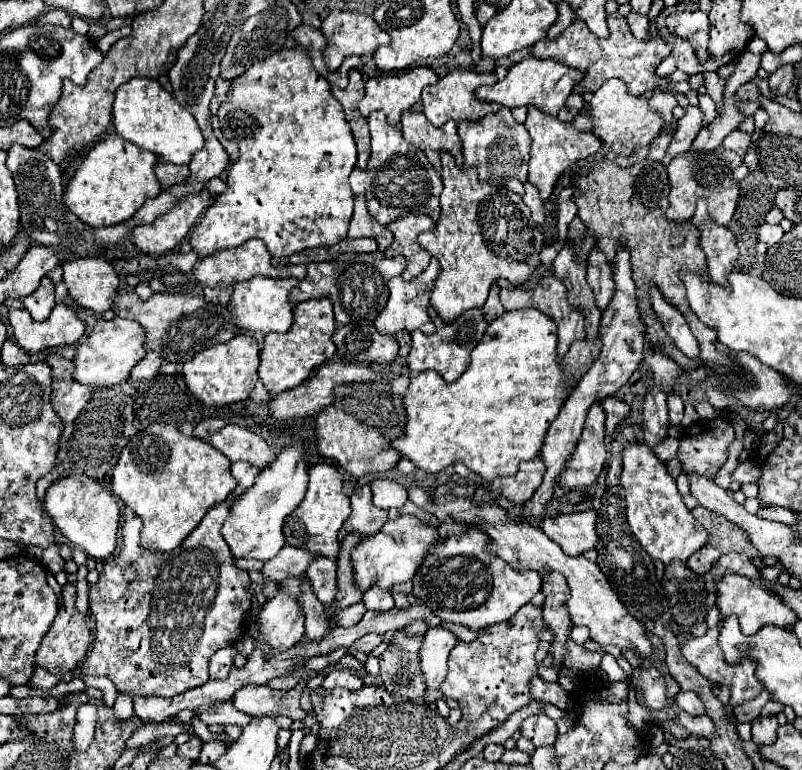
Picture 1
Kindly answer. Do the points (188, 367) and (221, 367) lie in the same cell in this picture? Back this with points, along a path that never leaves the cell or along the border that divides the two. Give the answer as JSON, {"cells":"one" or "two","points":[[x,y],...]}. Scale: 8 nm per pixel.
{"cells":"one","points":[[205,368]]}

